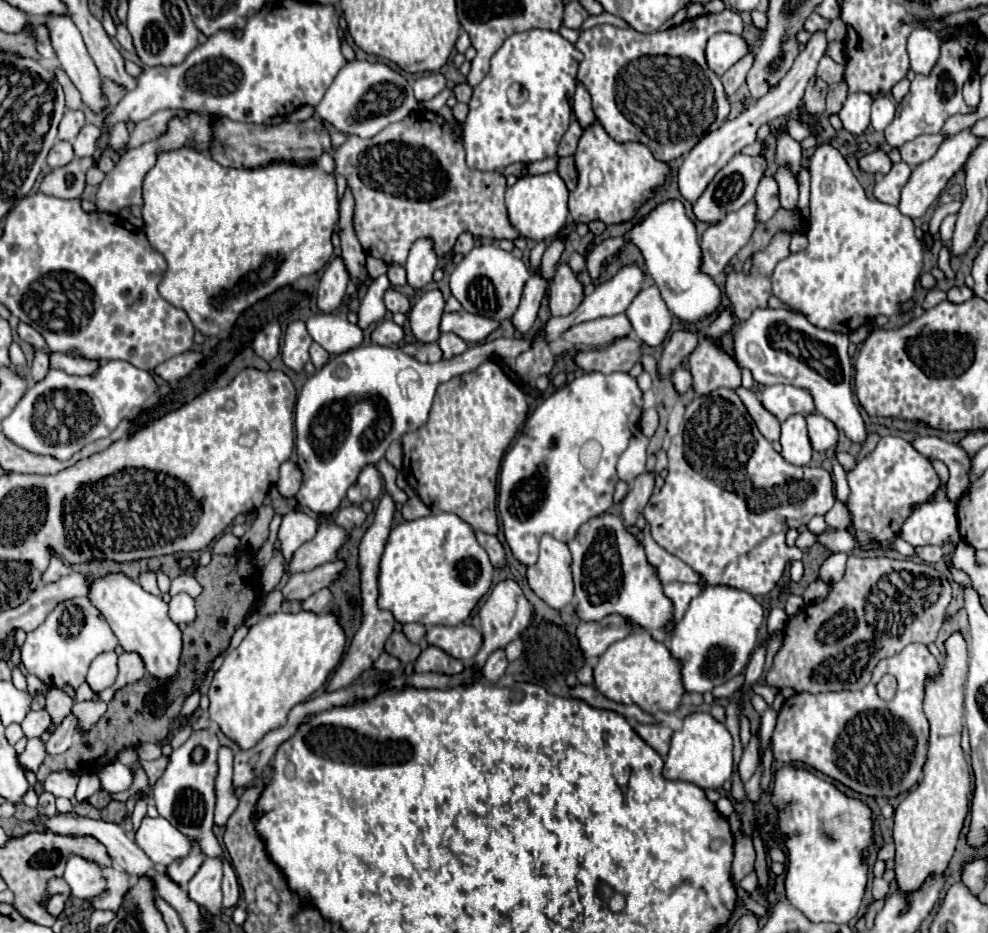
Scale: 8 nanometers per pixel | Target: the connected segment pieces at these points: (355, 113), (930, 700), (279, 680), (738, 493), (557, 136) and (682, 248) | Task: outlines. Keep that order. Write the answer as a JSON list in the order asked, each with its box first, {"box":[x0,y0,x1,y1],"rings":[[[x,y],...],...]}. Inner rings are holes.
[{"box":[315,60,419,138],"rings":[[[355,60],[345,64],[345,68],[335,76],[323,100],[315,106],[315,118],[329,122],[347,136],[355,134],[361,138],[373,138],[383,128],[401,122],[407,114],[411,114],[417,108],[419,104],[413,98],[413,90],[399,72],[391,70],[385,64]]]},{"box":[893,634,969,896],"rings":[[[953,634],[947,642],[947,656],[937,680],[927,682],[925,714],[931,724],[931,740],[923,780],[895,810],[893,838],[897,846],[895,876],[903,896],[917,892],[927,878],[941,876],[955,852],[963,820],[969,812],[969,770],[961,750],[963,728],[963,682],[967,678],[967,646],[961,634]]]},{"box":[209,612,345,750],"rings":[[[275,612],[259,620],[215,672],[209,686],[209,718],[241,750],[253,748],[267,732],[287,722],[293,706],[305,702],[325,684],[341,660],[343,648],[345,632],[327,612]]]},{"box":[643,388,837,596],"rings":[[[719,388],[711,394],[693,396],[693,400],[687,404],[683,424],[671,440],[667,456],[669,476],[665,478],[665,486],[659,490],[659,494],[651,496],[643,514],[645,520],[649,520],[653,540],[669,554],[691,566],[701,580],[707,582],[707,586],[731,586],[751,596],[769,594],[789,564],[789,548],[785,544],[787,530],[791,526],[797,528],[807,524],[815,514],[827,514],[837,502],[831,474],[823,468],[793,466],[781,454],[777,454],[771,442],[761,436],[745,404],[731,388]],[[761,490],[769,490],[777,504],[775,508],[753,512],[751,500],[755,506],[763,506]]]},{"box":[463,28,581,172],"rings":[[[533,28],[509,36],[493,54],[489,74],[473,88],[469,114],[463,124],[463,146],[469,168],[493,172],[509,164],[531,164],[555,156],[571,118],[579,58],[581,52],[557,32]],[[513,82],[529,90],[529,100],[519,108],[509,106],[505,98]]]},{"box":[623,200,721,322],"rings":[[[665,200],[663,204],[655,206],[649,214],[645,214],[637,224],[631,226],[623,240],[633,242],[641,250],[647,274],[653,278],[667,308],[677,318],[681,318],[683,322],[699,322],[719,308],[721,290],[709,276],[699,270],[701,248],[697,242],[695,224],[689,220],[681,200]]]}]

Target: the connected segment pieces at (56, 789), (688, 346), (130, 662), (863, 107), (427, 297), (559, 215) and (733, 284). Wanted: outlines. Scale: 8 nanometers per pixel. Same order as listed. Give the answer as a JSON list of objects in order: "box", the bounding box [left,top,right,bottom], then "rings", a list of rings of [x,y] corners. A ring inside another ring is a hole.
[{"box":[43,772,79,798],"rings":[[[51,772],[43,786],[45,786],[47,792],[51,792],[55,796],[73,798],[77,782],[79,782],[79,776],[73,774],[73,772]]]},{"box":[659,330,699,376],"rings":[[[675,330],[669,336],[669,342],[663,344],[663,352],[661,352],[661,360],[659,360],[659,372],[669,376],[669,372],[673,368],[679,368],[681,360],[685,360],[693,352],[697,342],[699,342],[699,332]]]},{"box":[99,652,145,702],"rings":[[[123,652],[123,654],[119,656],[119,676],[117,676],[117,680],[115,680],[115,684],[113,684],[111,688],[107,688],[107,690],[103,690],[103,692],[99,694],[101,700],[111,702],[113,696],[115,696],[115,692],[117,692],[119,688],[123,688],[123,686],[127,686],[127,684],[133,684],[133,682],[141,680],[143,676],[145,676],[145,666],[141,664],[141,658],[139,658],[137,654]]]},{"box":[839,92,873,134],"rings":[[[853,92],[847,94],[847,100],[843,102],[839,110],[839,118],[843,122],[843,128],[851,134],[863,134],[869,126],[869,110],[871,110],[873,98],[867,92]]]},{"box":[409,290,445,344],"rings":[[[429,290],[415,302],[415,306],[409,312],[409,328],[415,340],[425,344],[439,340],[443,306],[445,306],[445,300],[439,290]]]},{"box":[505,172,567,240],"rings":[[[557,172],[539,174],[539,176],[523,176],[519,178],[505,194],[507,212],[511,218],[511,224],[529,240],[545,240],[549,236],[555,236],[567,222],[567,186],[563,178]]]},{"box":[725,234,789,320],"rings":[[[777,234],[771,244],[753,256],[751,274],[729,272],[725,280],[725,290],[731,300],[731,308],[737,320],[751,316],[755,308],[765,308],[771,296],[769,276],[779,260],[789,256],[789,236]]]}]

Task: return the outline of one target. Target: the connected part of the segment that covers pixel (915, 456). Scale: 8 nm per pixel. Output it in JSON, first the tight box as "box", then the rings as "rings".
{"box":[845,436,941,550],"rings":[[[883,436],[877,448],[847,472],[847,482],[851,488],[849,500],[845,502],[851,514],[849,532],[861,550],[893,550],[893,542],[915,506],[927,504],[941,486],[933,464],[897,436]]]}

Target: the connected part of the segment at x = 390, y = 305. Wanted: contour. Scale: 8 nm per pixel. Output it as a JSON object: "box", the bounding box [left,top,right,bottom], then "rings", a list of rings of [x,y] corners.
{"box":[383,288,411,314],"rings":[[[389,288],[389,290],[385,292],[383,302],[385,302],[385,308],[387,308],[389,312],[403,312],[403,314],[405,314],[405,312],[411,308],[409,298],[403,296],[403,294],[401,294],[399,290],[395,290],[395,288]]]}

